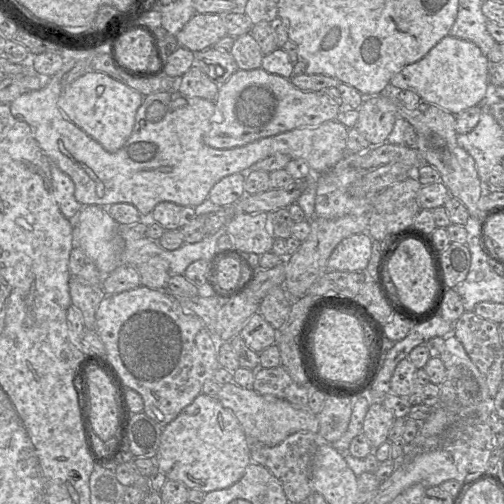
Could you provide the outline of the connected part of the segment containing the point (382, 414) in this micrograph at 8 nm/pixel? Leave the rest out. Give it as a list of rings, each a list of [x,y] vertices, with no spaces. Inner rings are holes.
[[[372,400],[364,418],[362,433],[373,449],[388,441],[388,434],[394,420],[395,416],[384,407],[381,400]]]

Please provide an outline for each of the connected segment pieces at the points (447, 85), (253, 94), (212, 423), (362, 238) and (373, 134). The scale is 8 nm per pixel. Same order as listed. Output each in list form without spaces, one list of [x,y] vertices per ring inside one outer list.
[[[447,35],[423,58],[409,64],[390,80],[390,89],[415,91],[422,102],[432,103],[456,115],[470,107],[480,105],[488,95],[490,62],[474,43]]]
[[[261,67],[251,70],[238,69],[220,85],[214,102],[216,108],[212,116],[211,128],[204,135],[204,143],[216,149],[235,148],[298,127],[316,126],[329,120],[336,120],[340,113],[339,106],[330,98],[317,92],[303,91],[294,86],[290,79],[269,73]]]
[[[200,393],[173,421],[163,427],[155,462],[167,479],[182,482],[188,489],[208,493],[228,488],[239,481],[251,463],[251,457],[248,438],[235,415],[216,397]]]
[[[359,233],[343,239],[327,262],[327,271],[365,272],[372,255],[373,239]]]
[[[386,95],[373,96],[358,108],[356,127],[370,146],[386,142],[397,119],[394,104]]]

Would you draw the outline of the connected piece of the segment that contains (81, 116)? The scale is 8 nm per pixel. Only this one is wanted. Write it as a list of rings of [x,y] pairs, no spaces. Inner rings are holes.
[[[90,71],[74,80],[62,92],[58,107],[71,122],[96,140],[108,152],[116,152],[130,137],[144,96],[121,81],[100,71]]]

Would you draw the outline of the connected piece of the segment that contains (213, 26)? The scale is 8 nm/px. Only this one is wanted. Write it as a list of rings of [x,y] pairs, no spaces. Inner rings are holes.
[[[195,13],[175,36],[179,46],[201,52],[226,35],[222,15]]]

